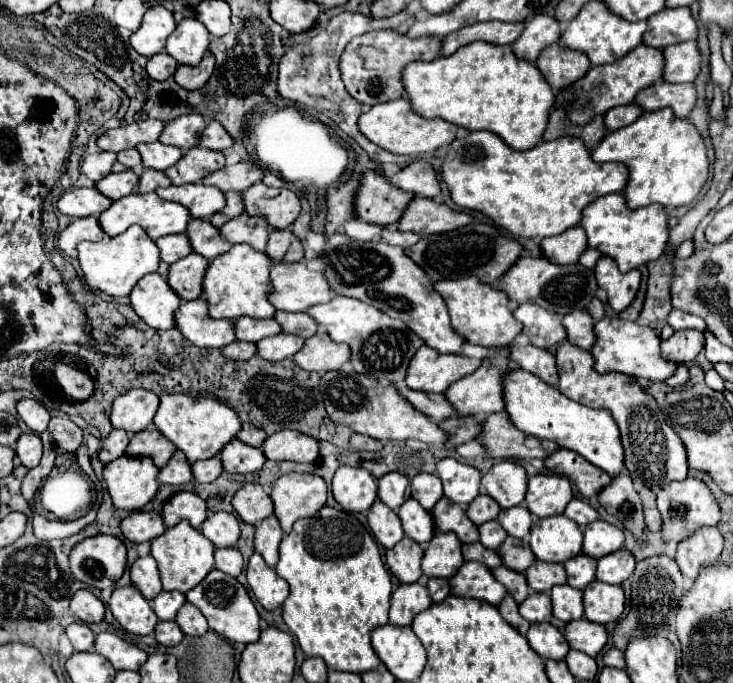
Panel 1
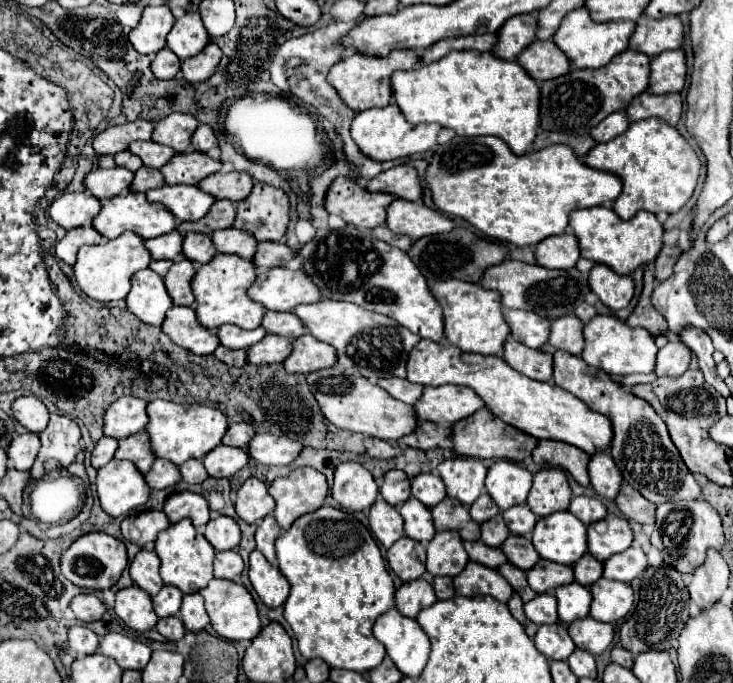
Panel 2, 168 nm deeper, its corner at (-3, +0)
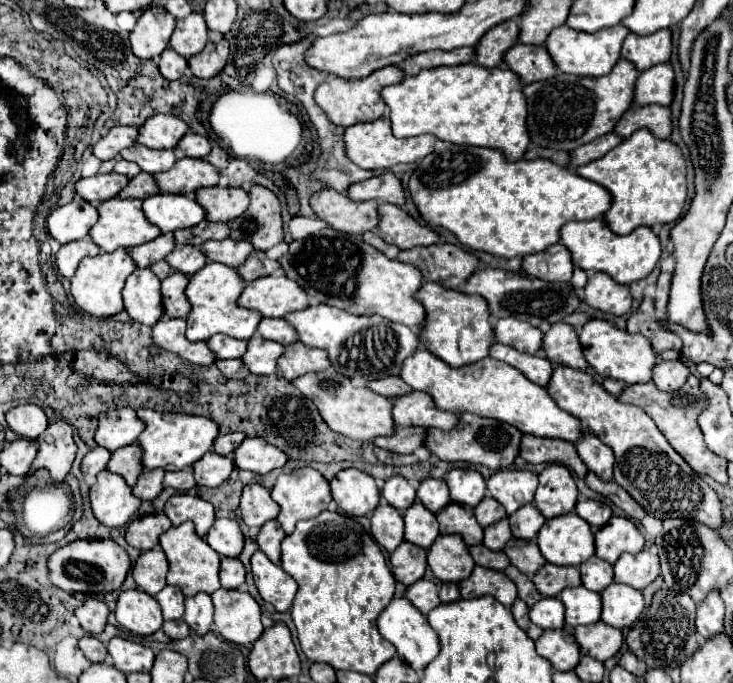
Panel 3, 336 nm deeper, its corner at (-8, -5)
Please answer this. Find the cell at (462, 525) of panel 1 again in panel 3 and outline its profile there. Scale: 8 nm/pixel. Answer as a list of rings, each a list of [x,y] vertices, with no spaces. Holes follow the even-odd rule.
[[[450,503],[436,517],[440,523],[440,533],[458,533],[466,545],[482,543],[484,529],[478,525],[472,507]]]

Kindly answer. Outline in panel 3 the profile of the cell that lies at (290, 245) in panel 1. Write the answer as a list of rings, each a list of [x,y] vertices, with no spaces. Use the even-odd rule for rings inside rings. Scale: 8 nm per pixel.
[[[252,251],[250,257],[244,261],[244,265],[238,267],[238,273],[242,275],[242,279],[246,283],[258,279],[258,277],[264,277],[264,275],[272,275],[276,271],[280,271],[280,263],[274,261],[274,259],[268,259],[266,253],[262,251]]]

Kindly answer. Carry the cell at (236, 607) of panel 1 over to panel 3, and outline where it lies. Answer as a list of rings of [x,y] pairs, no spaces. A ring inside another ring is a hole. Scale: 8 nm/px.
[[[218,589],[216,593],[212,593],[212,601],[214,601],[214,623],[216,623],[216,631],[228,639],[230,643],[236,645],[252,645],[254,641],[260,639],[264,627],[260,621],[260,605],[254,601],[254,597],[248,591],[230,591],[230,589]]]

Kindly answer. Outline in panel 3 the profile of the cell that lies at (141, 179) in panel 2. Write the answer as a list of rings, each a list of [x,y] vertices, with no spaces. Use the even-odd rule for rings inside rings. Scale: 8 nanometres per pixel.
[[[140,173],[118,195],[120,197],[146,199],[146,197],[152,197],[152,195],[158,195],[158,193],[160,193],[160,187],[158,187],[156,179],[152,175],[148,175],[148,173]]]

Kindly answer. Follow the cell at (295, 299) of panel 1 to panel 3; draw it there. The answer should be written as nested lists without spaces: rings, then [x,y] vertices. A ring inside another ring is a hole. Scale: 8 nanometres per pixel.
[[[268,275],[248,283],[238,305],[256,309],[264,317],[284,317],[290,311],[306,309],[310,303],[306,291],[300,289],[296,281],[286,275]]]

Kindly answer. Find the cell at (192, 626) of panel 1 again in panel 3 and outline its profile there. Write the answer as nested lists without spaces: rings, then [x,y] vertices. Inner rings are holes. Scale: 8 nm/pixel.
[[[200,593],[196,597],[186,599],[186,613],[184,613],[184,621],[188,623],[188,627],[198,633],[204,635],[212,629],[212,599],[206,593]]]

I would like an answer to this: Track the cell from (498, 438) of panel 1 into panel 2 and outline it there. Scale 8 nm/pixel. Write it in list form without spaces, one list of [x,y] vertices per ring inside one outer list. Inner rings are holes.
[[[481,408],[475,414],[471,414],[465,420],[459,420],[457,424],[451,426],[451,442],[453,442],[453,452],[459,456],[471,456],[471,458],[483,458],[483,460],[511,460],[511,462],[521,462],[523,458],[531,456],[537,438],[513,428],[511,424],[505,424],[501,418],[493,416],[489,410]]]

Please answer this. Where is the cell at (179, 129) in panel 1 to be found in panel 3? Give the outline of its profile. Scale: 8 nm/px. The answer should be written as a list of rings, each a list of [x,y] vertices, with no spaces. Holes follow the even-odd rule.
[[[152,115],[142,127],[138,143],[150,149],[176,149],[188,133],[188,123],[174,115]]]

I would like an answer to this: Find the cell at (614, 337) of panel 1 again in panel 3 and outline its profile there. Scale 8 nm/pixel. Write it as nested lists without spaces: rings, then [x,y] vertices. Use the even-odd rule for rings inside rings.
[[[592,319],[584,325],[584,329],[580,331],[580,345],[586,361],[598,375],[620,379],[626,383],[648,383],[658,359],[656,351],[652,349],[652,343],[644,335],[640,333],[632,335],[628,331],[614,327],[604,319]]]

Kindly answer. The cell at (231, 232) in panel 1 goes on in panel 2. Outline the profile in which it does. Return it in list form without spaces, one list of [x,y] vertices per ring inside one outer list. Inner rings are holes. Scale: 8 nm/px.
[[[227,228],[227,230],[219,230],[211,234],[211,240],[217,248],[217,252],[221,254],[237,254],[245,260],[251,260],[257,248],[257,240],[245,232],[245,230],[237,230],[237,228]]]

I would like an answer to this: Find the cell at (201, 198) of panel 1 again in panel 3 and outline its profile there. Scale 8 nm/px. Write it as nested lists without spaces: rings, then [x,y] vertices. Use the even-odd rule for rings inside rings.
[[[168,193],[144,199],[144,215],[150,223],[158,225],[162,233],[194,227],[206,219],[204,207],[198,205],[192,197]]]

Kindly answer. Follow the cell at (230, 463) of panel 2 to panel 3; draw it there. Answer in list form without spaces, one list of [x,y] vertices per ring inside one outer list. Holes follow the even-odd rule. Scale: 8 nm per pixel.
[[[206,453],[200,461],[196,461],[196,465],[192,469],[196,473],[198,485],[218,487],[230,477],[234,467],[236,465],[230,457],[222,457],[218,453]]]

